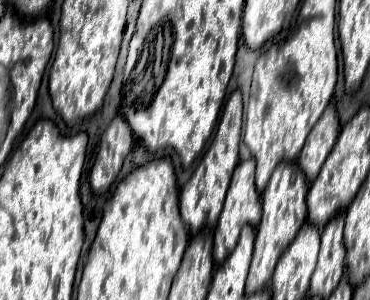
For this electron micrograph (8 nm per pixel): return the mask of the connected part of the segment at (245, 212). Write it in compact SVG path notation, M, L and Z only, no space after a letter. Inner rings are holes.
M247 159L247 161L241 161L235 167L235 173L233 173L227 197L225 197L225 205L223 205L223 211L221 211L217 229L215 229L213 259L215 259L217 265L221 265L229 257L229 253L233 251L233 247L237 245L241 227L243 225L253 225L255 227L259 223L259 219L261 219L261 197L259 197L259 193L255 189L255 161Z

